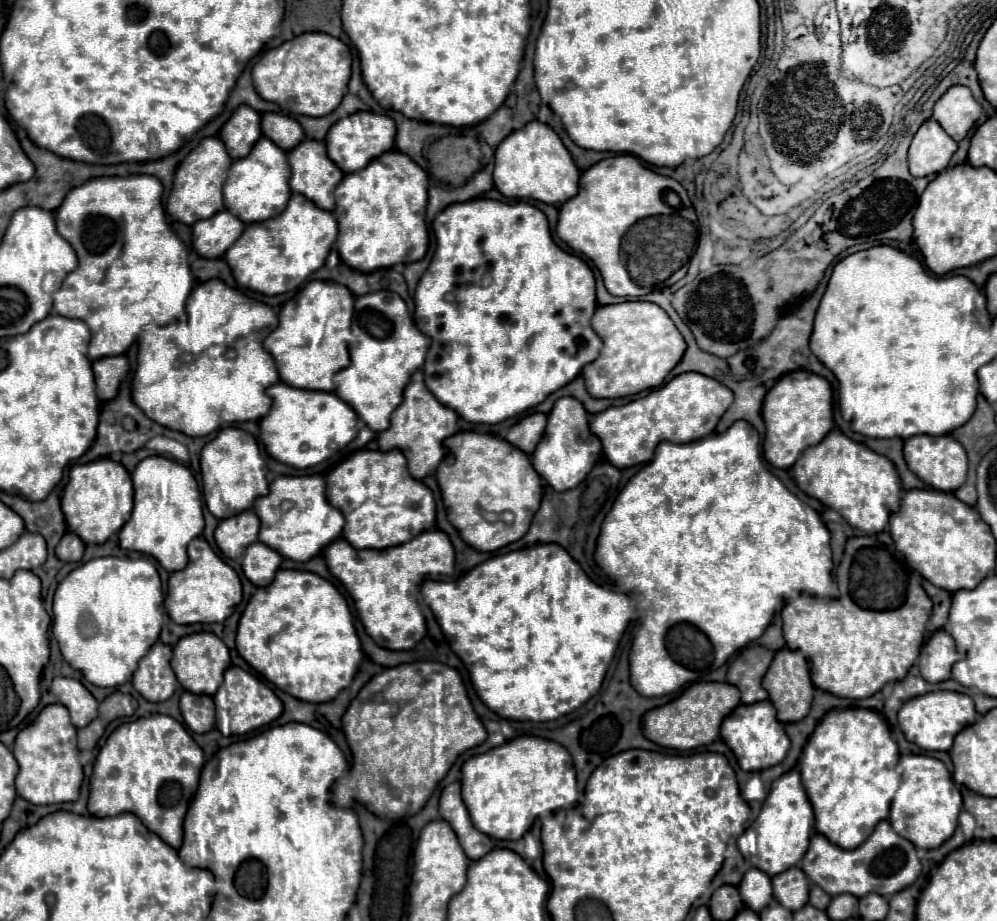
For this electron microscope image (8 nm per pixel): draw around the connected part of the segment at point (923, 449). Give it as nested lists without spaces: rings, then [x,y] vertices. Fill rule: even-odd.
[[[949,434],[945,436],[913,436],[905,440],[905,462],[913,474],[917,474],[925,484],[935,490],[955,492],[967,478],[967,454],[965,448]]]

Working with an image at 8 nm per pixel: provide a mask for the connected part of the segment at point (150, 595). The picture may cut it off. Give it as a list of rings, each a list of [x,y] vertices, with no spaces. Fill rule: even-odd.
[[[93,558],[59,582],[53,598],[53,634],[63,658],[95,686],[119,686],[131,680],[139,658],[159,640],[163,590],[157,568],[147,558]],[[83,614],[89,621],[80,626]]]

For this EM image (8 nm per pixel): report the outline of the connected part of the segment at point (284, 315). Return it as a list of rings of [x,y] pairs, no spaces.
[[[311,280],[279,312],[279,326],[265,338],[263,348],[273,356],[281,382],[305,390],[333,390],[335,372],[349,366],[349,336],[353,294],[347,286]]]

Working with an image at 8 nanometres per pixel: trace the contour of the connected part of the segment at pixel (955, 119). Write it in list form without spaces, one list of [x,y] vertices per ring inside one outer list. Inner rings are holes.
[[[951,86],[933,108],[933,120],[955,140],[961,142],[981,116],[981,106],[975,102],[967,86]]]

